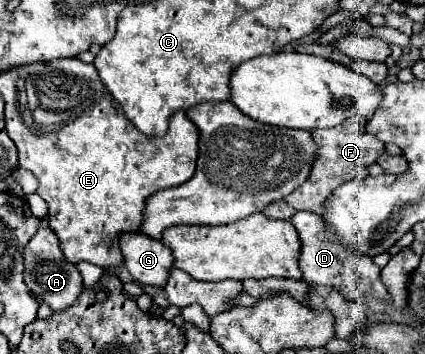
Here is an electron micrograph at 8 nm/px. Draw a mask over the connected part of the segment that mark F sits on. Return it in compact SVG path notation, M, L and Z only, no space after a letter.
M348 118L346 122L328 128L328 130L312 130L312 140L316 144L316 156L314 166L306 178L306 182L294 190L294 194L288 194L284 198L286 204L290 204L294 210L314 210L318 214L324 214L324 202L326 198L342 184L366 176L366 168L374 164L384 154L384 142L370 136L364 130L366 120L364 118Z

